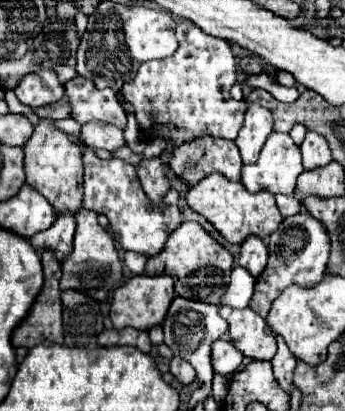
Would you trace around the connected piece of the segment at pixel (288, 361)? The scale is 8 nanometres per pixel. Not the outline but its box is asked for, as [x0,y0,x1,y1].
[272,339,296,395]

